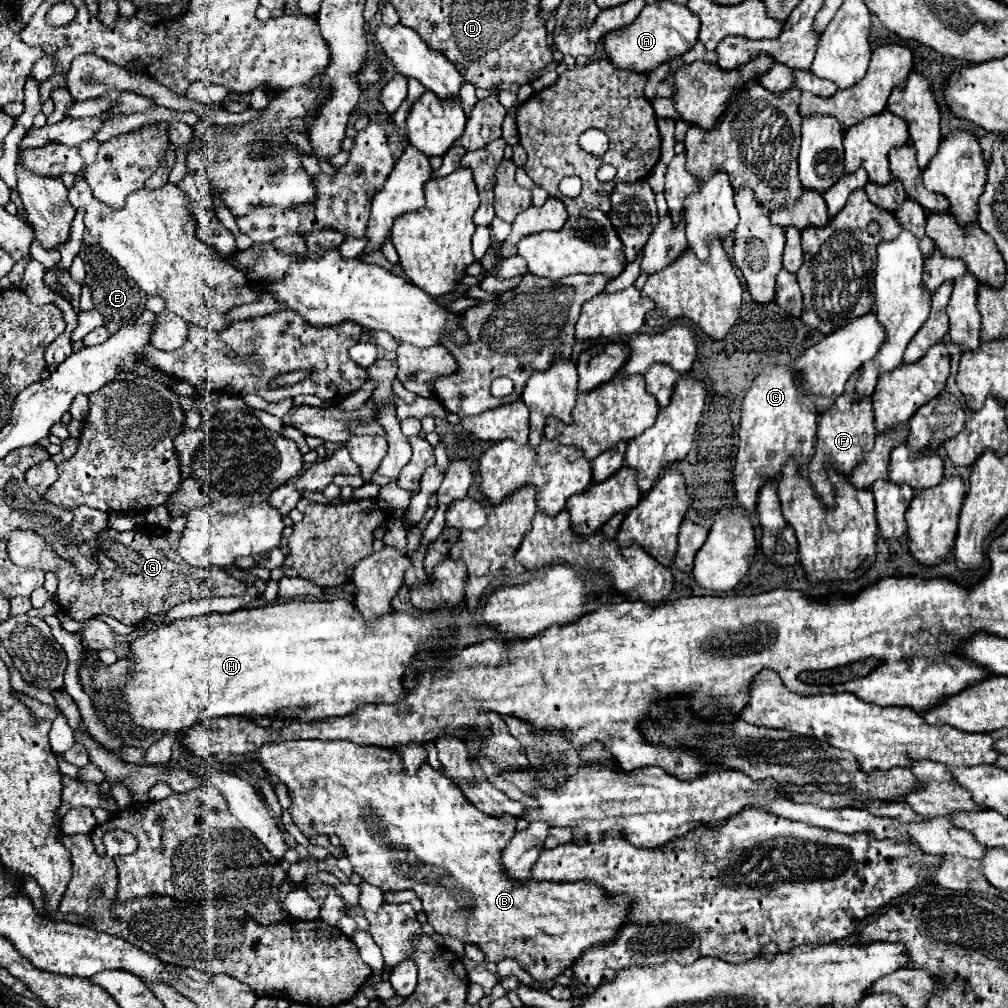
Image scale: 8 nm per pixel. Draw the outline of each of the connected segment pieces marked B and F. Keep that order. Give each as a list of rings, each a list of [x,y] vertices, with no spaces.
[[[300,739],[274,747],[266,743],[260,765],[288,787],[292,801],[288,813],[306,837],[338,835],[354,873],[384,891],[416,891],[434,931],[479,946],[490,963],[512,957],[536,981],[550,981],[588,947],[612,941],[624,923],[630,899],[608,899],[594,883],[516,883],[508,879],[500,865],[500,851],[516,833],[516,817],[486,817],[486,813],[466,801],[464,793],[448,777],[434,771],[428,763],[418,773],[406,775],[398,751],[350,741]]]
[[[848,391],[826,413],[820,415],[820,421],[818,421],[818,443],[816,443],[816,453],[812,455],[812,459],[808,463],[808,479],[812,481],[814,491],[818,493],[818,497],[822,497],[824,505],[834,505],[834,487],[826,479],[824,459],[828,457],[836,471],[850,475],[850,471],[860,461],[862,453],[872,449],[874,437],[876,437],[874,409],[872,409],[872,401],[870,401],[868,395],[864,395],[858,401],[854,401],[854,391]]]

